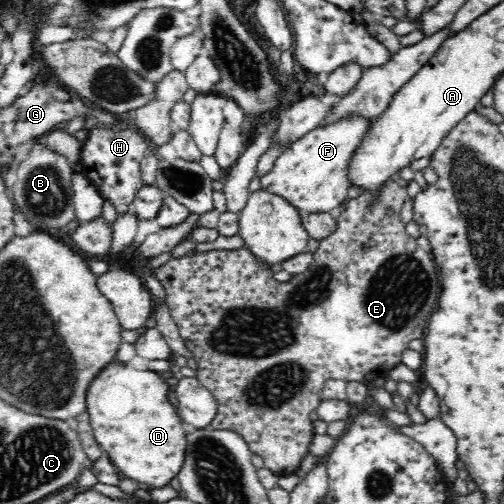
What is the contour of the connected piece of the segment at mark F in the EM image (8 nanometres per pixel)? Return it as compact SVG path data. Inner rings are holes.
M352 113L338 118L326 126L318 126L289 146L289 150L276 161L273 170L261 179L262 189L282 195L303 214L330 212L348 197L351 180L352 157L369 136L377 118Z

